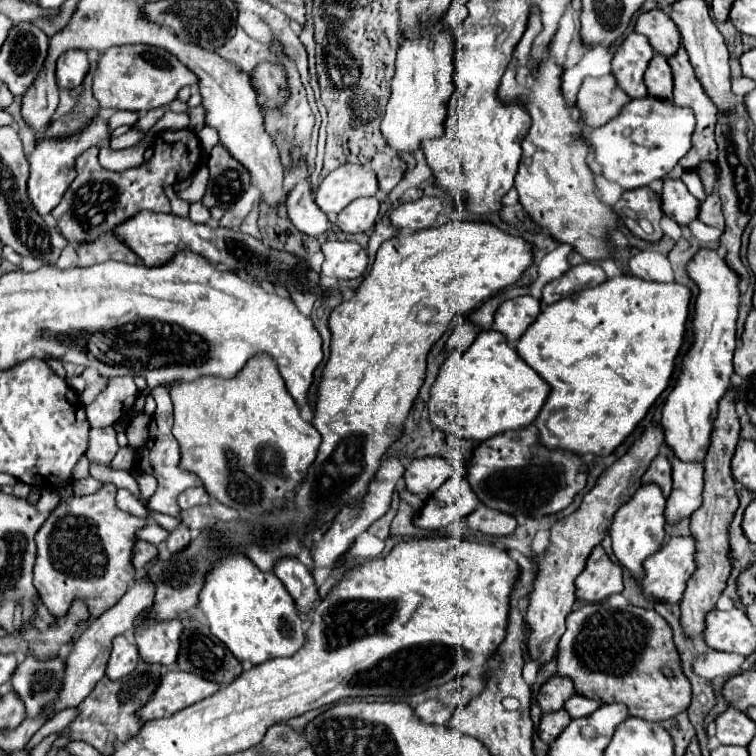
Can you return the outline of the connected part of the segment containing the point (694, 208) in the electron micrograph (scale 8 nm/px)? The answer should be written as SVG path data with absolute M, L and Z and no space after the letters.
M664 179L662 211L678 225L688 225L698 217L700 201L686 189L680 179Z

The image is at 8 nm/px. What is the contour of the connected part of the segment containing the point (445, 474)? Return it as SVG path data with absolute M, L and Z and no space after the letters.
M420 457L410 461L404 473L406 489L416 495L432 495L450 475L452 463L444 457Z

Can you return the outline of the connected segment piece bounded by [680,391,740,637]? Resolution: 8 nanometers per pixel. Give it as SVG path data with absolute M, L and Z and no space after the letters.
M728 391L724 399L720 401L718 417L714 421L714 431L712 431L712 441L708 455L704 459L704 501L702 507L696 509L690 517L690 529L692 537L696 541L696 571L692 573L688 587L684 591L684 599L680 601L682 609L682 627L686 635L690 637L692 633L702 633L704 631L704 617L710 609L714 609L716 599L726 587L726 579L730 575L730 561L728 561L728 525L734 517L734 511L738 509L738 497L734 491L734 481L730 473L730 459L736 451L738 443L738 433L740 433L740 423L738 415L734 409L734 393Z

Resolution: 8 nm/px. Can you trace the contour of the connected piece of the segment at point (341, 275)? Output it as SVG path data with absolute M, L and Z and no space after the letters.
M326 241L322 245L324 253L324 263L322 263L322 275L326 277L336 277L336 279L356 279L362 277L368 265L368 253L354 241Z

